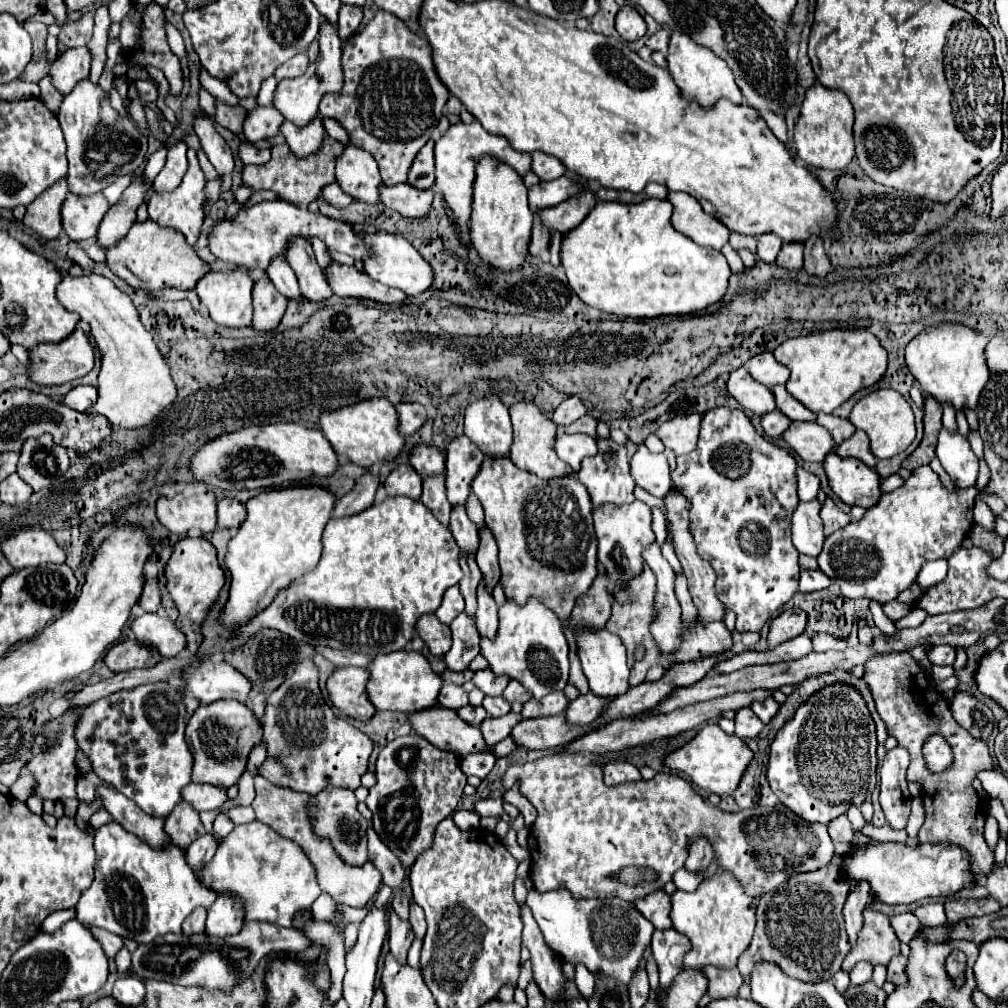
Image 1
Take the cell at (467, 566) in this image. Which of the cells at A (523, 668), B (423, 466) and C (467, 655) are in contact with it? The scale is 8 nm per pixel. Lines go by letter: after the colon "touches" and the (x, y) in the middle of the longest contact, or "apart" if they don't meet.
A: apart
B: apart
C: touches (468, 615)

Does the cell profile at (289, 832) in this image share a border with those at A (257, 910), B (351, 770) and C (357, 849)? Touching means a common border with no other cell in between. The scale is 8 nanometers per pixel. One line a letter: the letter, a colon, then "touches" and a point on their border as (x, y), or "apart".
A: touches (298, 845)
B: touches (284, 786)
C: touches (329, 838)

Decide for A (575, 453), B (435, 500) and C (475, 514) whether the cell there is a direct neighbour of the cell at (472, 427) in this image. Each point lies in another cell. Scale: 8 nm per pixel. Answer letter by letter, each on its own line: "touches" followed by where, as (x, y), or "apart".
A: apart
B: apart
C: apart

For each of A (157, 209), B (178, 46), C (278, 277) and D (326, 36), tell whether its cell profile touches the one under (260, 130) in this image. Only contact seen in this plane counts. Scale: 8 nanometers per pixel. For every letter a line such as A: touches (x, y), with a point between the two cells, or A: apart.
A: apart
B: apart
C: apart
D: touches (280, 113)

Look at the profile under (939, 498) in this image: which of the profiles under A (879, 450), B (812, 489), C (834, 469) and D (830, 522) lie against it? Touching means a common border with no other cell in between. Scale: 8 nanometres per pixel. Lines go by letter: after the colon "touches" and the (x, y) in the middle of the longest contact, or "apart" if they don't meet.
A: apart
B: apart
C: touches (874, 502)
D: touches (838, 529)

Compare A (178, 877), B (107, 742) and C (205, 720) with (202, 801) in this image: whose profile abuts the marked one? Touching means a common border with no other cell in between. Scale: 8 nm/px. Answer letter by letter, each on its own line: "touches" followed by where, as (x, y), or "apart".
A: apart
B: touches (183, 789)
C: touches (209, 783)

